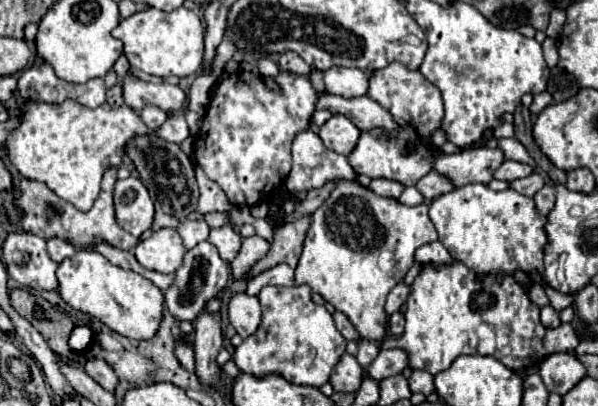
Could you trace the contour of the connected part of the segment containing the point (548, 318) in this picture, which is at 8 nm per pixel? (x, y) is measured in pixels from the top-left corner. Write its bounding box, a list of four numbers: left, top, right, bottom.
[540,307,560,327]

